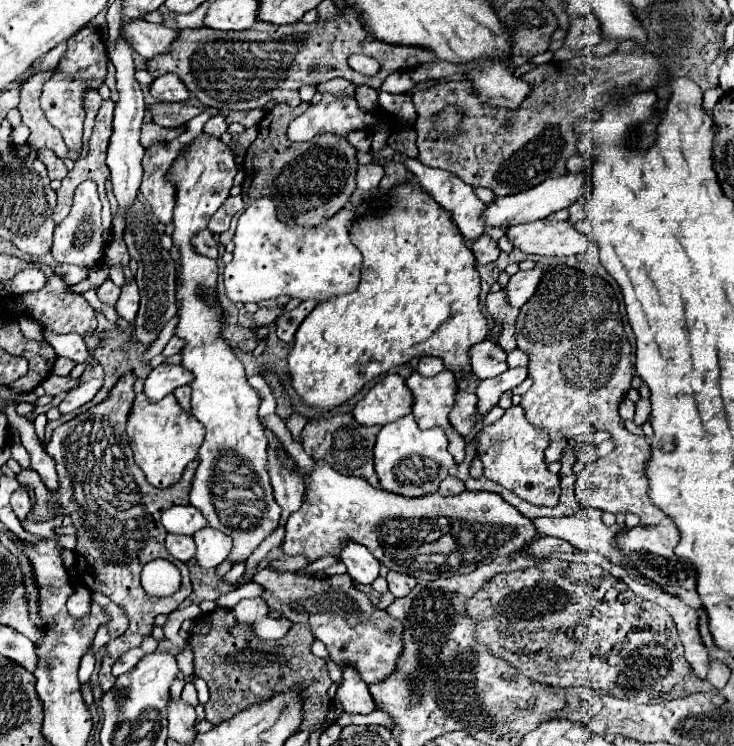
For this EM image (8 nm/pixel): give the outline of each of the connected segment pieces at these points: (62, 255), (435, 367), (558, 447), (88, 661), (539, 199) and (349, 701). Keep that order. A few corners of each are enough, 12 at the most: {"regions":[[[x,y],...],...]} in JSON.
{"regions":[[[96,182],[76,188],[54,230],[56,262],[94,268],[104,258]],[[436,356],[420,358],[416,370],[422,376],[434,376],[444,370]],[[566,440],[550,442],[546,448],[546,460],[560,462],[562,446]],[[90,644],[80,663],[78,678],[82,685],[90,680],[95,665]],[[588,174],[548,178],[484,208],[484,226],[516,226],[590,196]],[[351,666],[342,670],[336,698],[352,714],[378,710]]]}

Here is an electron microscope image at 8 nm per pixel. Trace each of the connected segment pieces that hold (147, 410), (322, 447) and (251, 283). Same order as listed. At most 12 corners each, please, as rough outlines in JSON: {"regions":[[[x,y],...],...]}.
{"regions":[[[172,394],[136,396],[134,460],[156,488],[180,480],[204,426]],[[350,412],[312,420],[302,446],[340,474],[378,486],[372,450],[382,426]],[[364,194],[320,226],[280,222],[270,198],[238,218],[232,302],[324,302],[360,284],[350,228]]]}

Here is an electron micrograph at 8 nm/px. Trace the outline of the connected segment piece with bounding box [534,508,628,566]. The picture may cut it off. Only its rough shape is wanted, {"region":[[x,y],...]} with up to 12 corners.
{"region":[[580,508],[572,516],[534,518],[540,536],[598,552],[628,566],[604,526],[602,510]]}

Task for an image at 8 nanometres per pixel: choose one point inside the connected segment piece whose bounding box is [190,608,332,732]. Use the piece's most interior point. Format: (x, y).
(239, 670)

